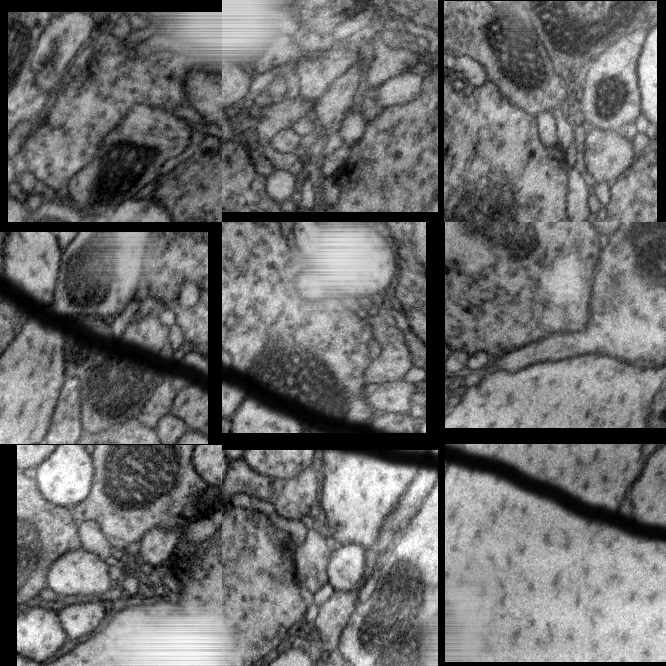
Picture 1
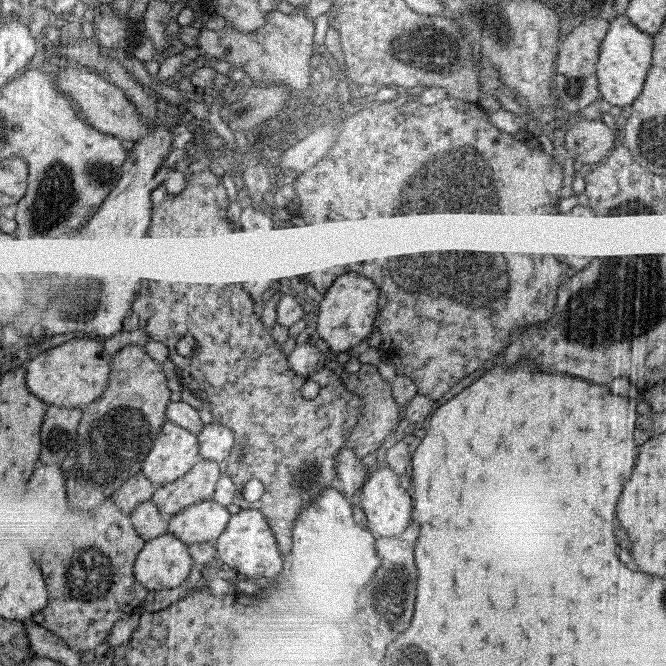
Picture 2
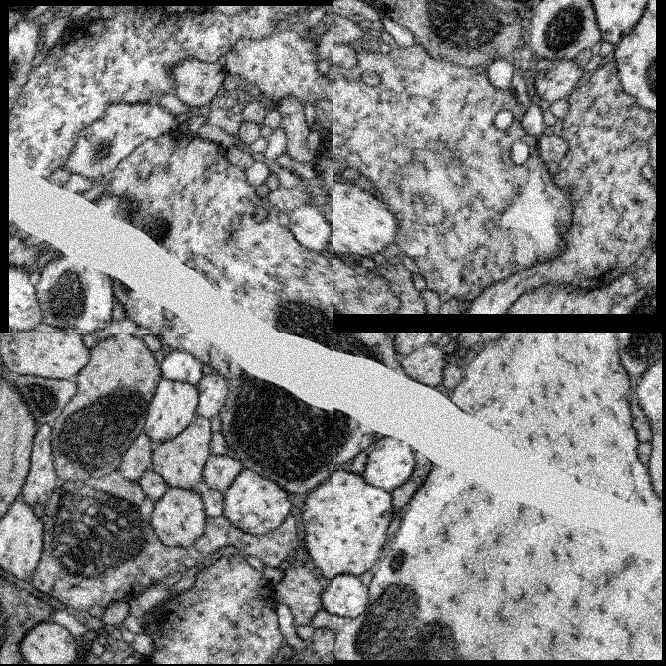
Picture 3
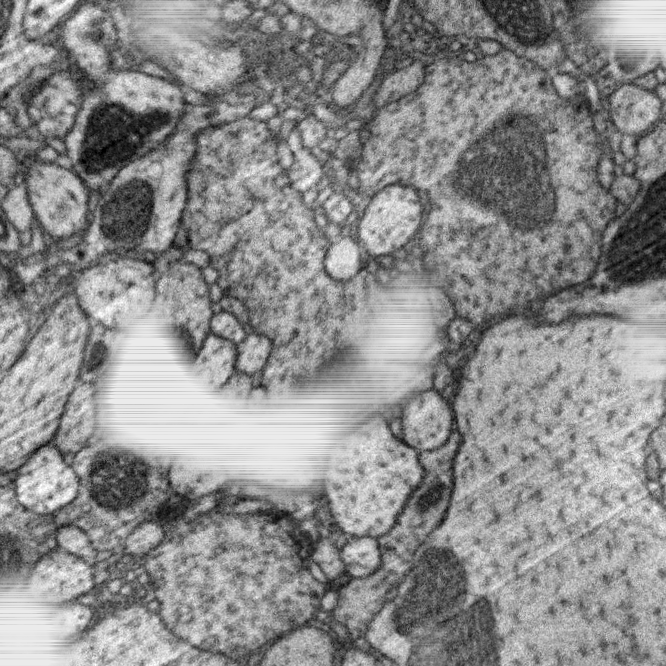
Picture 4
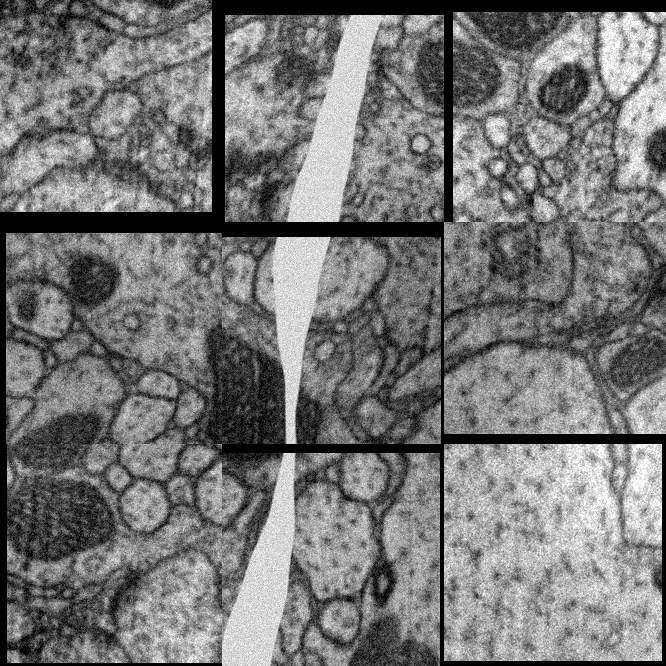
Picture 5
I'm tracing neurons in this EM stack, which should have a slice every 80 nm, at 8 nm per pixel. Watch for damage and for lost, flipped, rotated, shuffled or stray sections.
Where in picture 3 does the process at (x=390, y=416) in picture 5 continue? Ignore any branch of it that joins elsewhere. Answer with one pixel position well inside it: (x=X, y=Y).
(x=425, y=367)

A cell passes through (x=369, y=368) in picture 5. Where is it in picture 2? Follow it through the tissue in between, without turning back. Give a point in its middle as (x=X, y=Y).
(x=379, y=415)

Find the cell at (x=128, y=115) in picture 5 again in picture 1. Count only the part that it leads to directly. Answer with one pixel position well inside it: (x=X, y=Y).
(x=221, y=99)

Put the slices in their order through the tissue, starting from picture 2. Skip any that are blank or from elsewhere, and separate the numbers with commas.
2, 4, 1, 3, 5

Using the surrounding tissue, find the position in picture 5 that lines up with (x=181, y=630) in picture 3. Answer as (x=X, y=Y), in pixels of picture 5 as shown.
(x=135, y=610)

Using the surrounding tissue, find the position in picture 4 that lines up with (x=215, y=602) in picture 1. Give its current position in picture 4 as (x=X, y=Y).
(x=192, y=597)

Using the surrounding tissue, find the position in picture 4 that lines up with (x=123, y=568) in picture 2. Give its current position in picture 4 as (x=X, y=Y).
(x=150, y=473)

